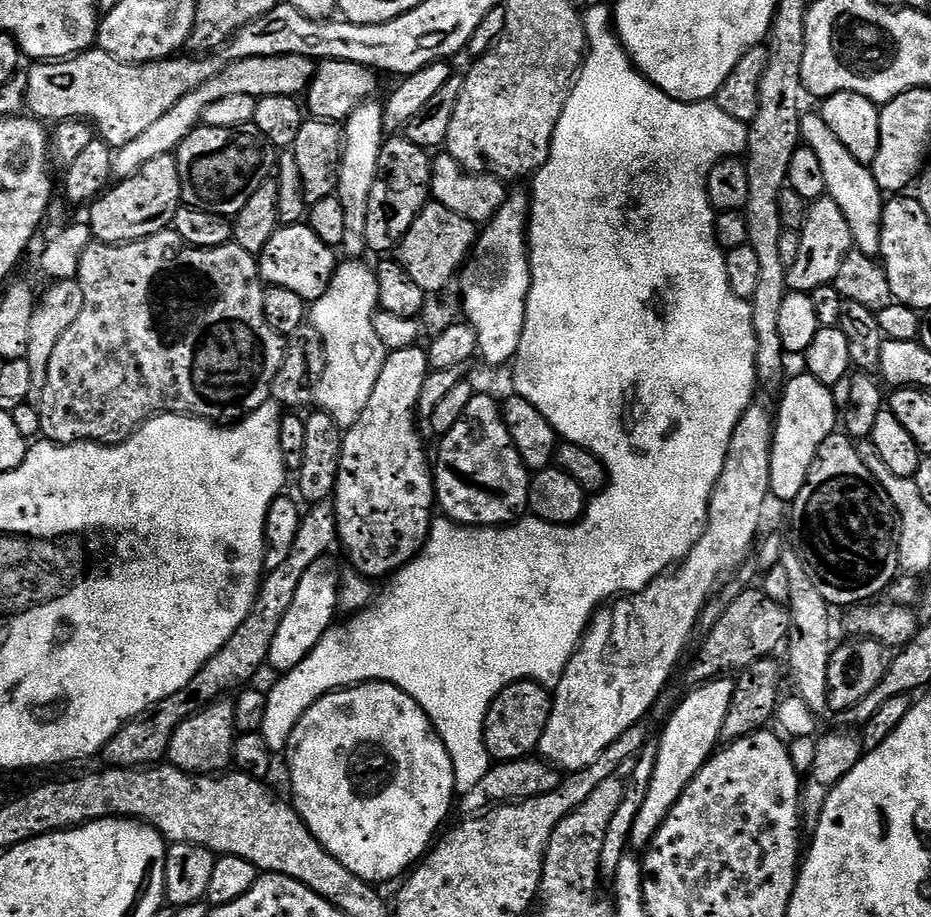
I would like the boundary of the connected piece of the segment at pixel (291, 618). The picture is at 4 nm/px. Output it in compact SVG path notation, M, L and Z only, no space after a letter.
M324 555L321 560L314 562L310 570L298 585L294 594L294 603L286 610L286 618L282 618L282 626L278 626L278 634L274 634L274 646L270 646L268 664L277 668L277 673L283 674L293 670L316 646L336 619L340 608L340 585L342 571L332 561L331 555Z

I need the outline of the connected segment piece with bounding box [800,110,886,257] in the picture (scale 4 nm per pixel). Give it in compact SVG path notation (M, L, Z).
M805 111L801 115L800 138L807 148L814 150L814 154L818 154L822 175L826 177L827 195L834 202L838 202L838 206L846 214L846 220L850 222L854 247L862 250L862 254L879 257L880 243L882 242L880 227L886 200L878 182L872 177L871 167L858 162L858 158L854 158L854 154L850 154L850 150L846 150L846 146L842 146L842 142L838 142L834 130L830 130L830 126L826 126L819 111Z

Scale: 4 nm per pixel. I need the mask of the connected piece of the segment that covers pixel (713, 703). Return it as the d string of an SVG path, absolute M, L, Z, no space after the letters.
M721 678L693 687L692 693L673 710L664 733L658 737L658 762L654 768L654 778L650 778L650 791L646 794L646 802L638 818L634 818L633 849L647 849L648 843L670 814L674 802L682 798L682 790L690 786L694 774L698 774L708 757L717 751L721 743L722 722L726 722L726 710L730 710L732 685L731 679Z

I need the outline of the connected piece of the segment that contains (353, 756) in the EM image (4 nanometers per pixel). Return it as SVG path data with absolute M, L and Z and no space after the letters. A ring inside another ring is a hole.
M379 682L363 683L355 687L328 692L302 714L301 720L294 726L294 730L289 736L287 747L291 749L291 752L293 748L296 748L292 752L292 765L288 768L289 774L292 775L293 797L291 796L291 799L294 801L294 807L306 822L310 834L314 834L314 838L318 838L318 842L322 842L326 851L334 854L334 858L338 858L338 862L342 862L342 866L346 866L346 870L358 874L358 878L362 878L367 884L384 886L387 880L397 879L396 881L399 881L413 865L423 860L429 849L433 847L434 841L441 831L440 823L447 818L448 811L452 808L452 796L457 795L456 779L454 778L454 766L450 762L450 754L446 750L442 738L434 730L434 726L422 706L410 694L404 693L402 689L396 688L392 683Z

